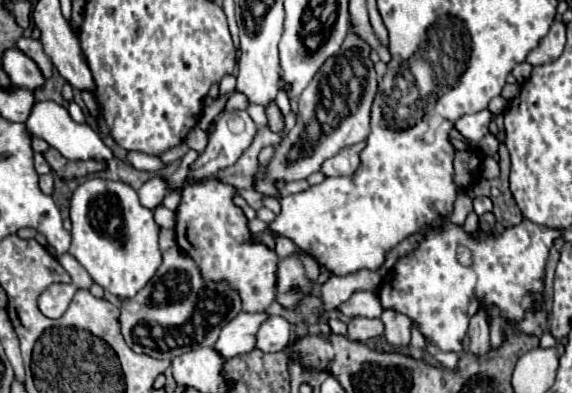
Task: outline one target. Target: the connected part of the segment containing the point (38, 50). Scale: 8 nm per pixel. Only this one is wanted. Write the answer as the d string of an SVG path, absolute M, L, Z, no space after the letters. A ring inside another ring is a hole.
M20 40L18 42L18 50L22 50L28 58L32 58L38 64L38 68L40 68L40 72L42 72L44 78L52 76L52 68L54 66L52 66L48 54L42 50L40 40Z

